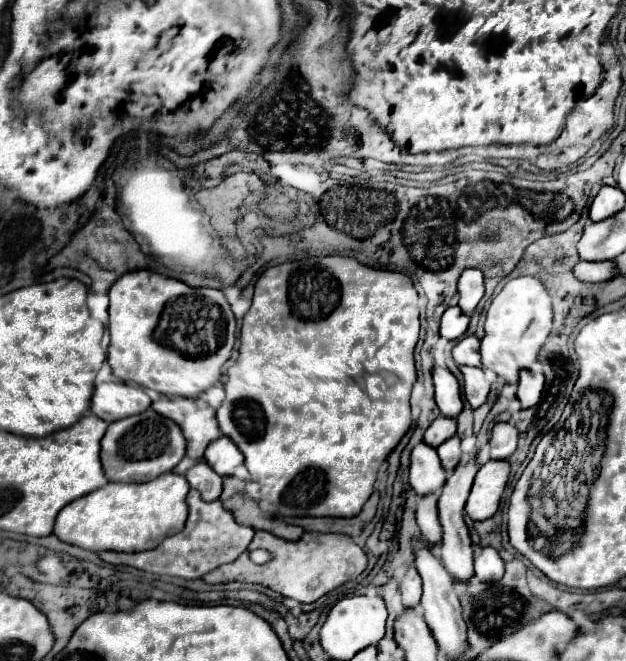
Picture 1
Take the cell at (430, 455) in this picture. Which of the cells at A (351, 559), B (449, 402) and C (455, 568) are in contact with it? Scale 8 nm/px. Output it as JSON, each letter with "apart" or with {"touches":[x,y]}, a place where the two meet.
{"A":"apart","B":"apart","C":{"touches":[443,485]}}

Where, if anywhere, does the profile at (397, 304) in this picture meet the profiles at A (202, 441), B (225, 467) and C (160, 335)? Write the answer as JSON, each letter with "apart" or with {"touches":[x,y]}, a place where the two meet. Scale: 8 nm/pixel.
{"A":{"touches":[215,411]},"B":{"touches":[229,439]},"C":{"touches":[222,365]}}

